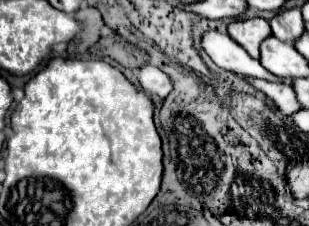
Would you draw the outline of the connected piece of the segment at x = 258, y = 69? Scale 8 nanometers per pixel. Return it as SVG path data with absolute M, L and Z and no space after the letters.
M206 32L204 34L204 50L210 54L210 58L226 68L232 70L240 76L250 76L250 78L262 78L268 82L282 82L292 86L292 78L280 78L272 72L268 72L258 60L254 60L238 42L234 42L228 34L220 34L220 32Z

